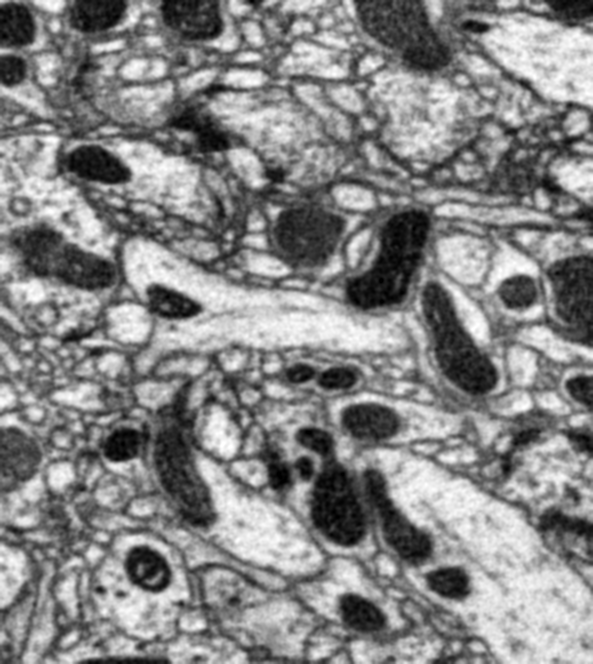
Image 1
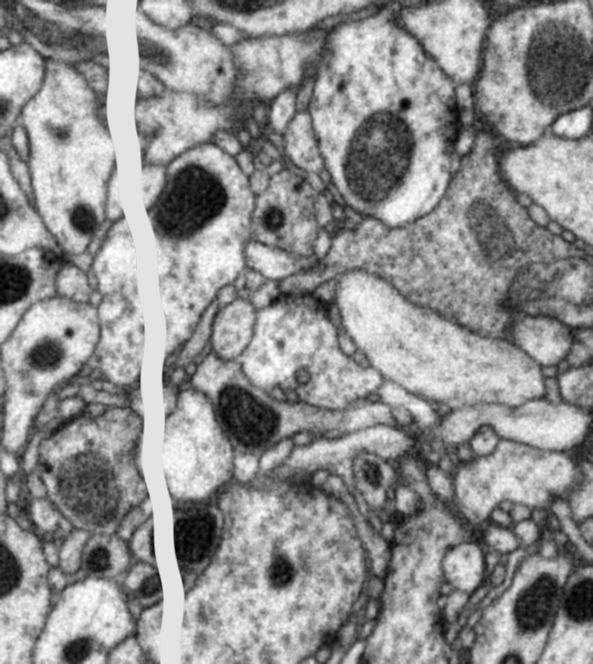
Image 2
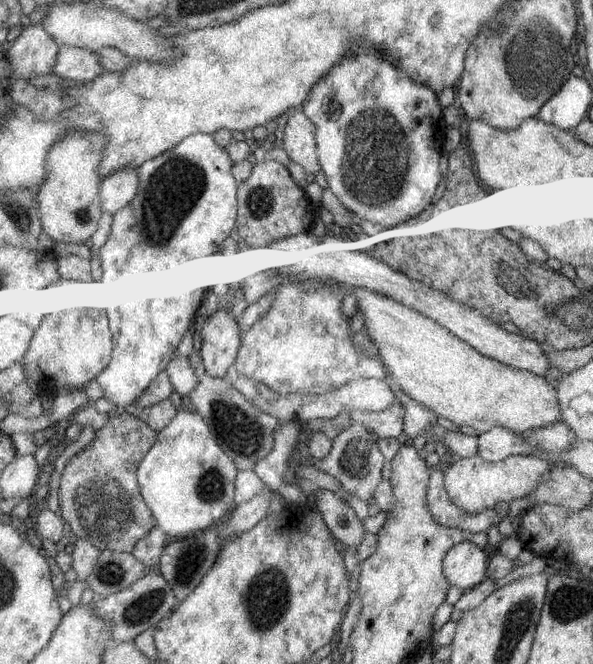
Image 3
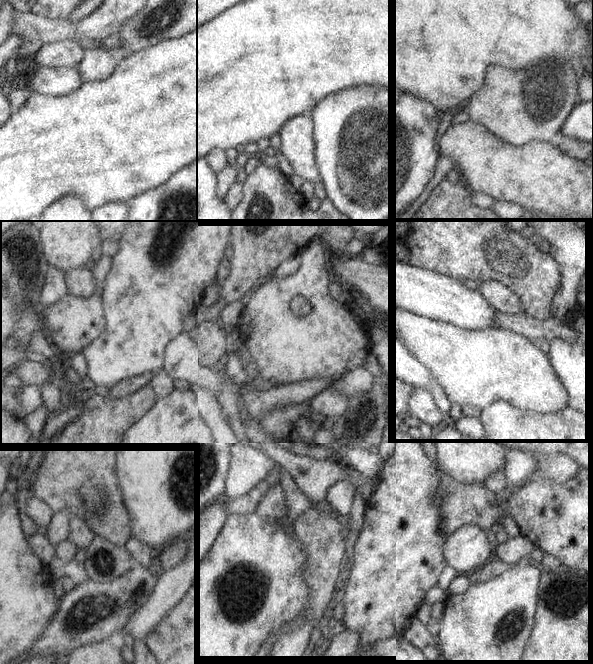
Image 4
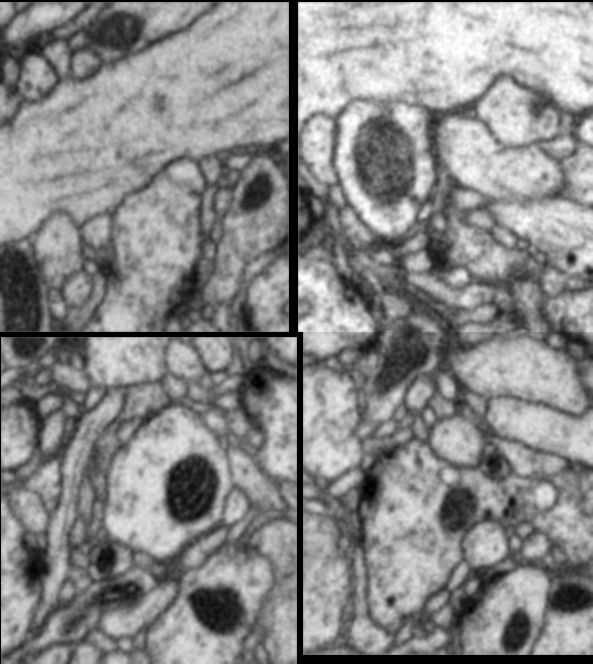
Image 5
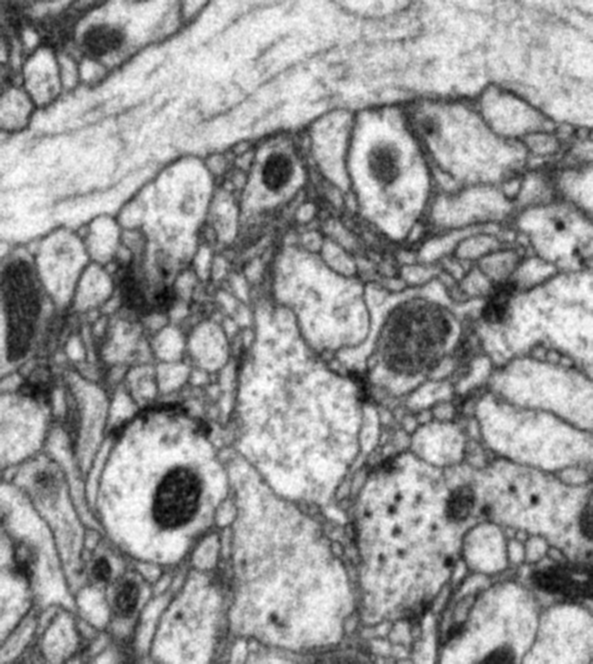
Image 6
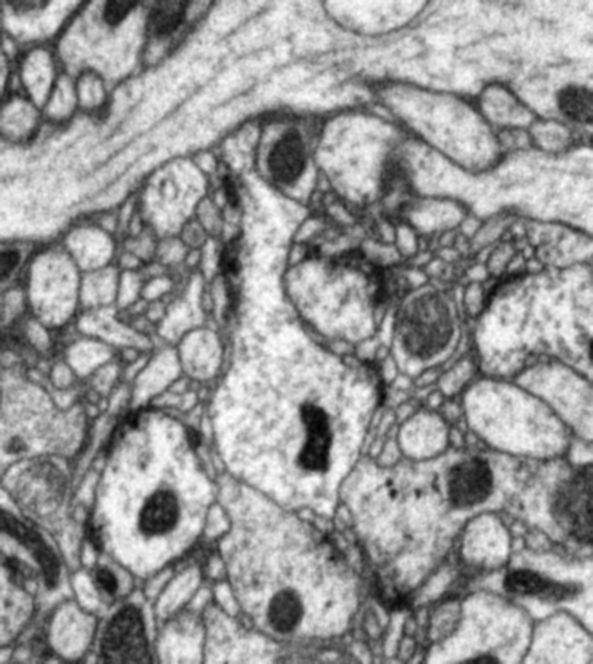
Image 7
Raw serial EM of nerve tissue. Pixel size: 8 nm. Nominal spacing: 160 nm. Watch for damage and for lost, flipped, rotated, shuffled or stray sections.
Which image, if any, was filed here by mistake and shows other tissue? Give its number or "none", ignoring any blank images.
1

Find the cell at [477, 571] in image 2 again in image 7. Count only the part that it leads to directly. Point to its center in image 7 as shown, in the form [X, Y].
[485, 543]

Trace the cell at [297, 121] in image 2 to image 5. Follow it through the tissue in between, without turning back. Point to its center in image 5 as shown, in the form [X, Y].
[318, 136]

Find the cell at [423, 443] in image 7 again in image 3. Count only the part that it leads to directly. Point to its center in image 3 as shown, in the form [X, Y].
[476, 486]

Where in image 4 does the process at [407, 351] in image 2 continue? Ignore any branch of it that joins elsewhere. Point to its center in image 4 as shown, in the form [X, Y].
[473, 367]

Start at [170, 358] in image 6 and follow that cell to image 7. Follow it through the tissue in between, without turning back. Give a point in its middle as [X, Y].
[102, 323]

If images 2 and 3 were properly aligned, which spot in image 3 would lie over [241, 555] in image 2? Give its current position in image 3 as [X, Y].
[240, 569]

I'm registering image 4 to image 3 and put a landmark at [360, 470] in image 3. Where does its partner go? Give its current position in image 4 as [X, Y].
[362, 445]

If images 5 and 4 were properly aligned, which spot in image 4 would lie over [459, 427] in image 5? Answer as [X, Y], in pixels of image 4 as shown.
[454, 429]

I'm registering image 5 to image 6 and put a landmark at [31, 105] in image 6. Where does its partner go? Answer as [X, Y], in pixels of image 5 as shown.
[23, 107]

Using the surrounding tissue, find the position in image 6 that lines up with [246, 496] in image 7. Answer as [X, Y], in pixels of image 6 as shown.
[249, 496]

